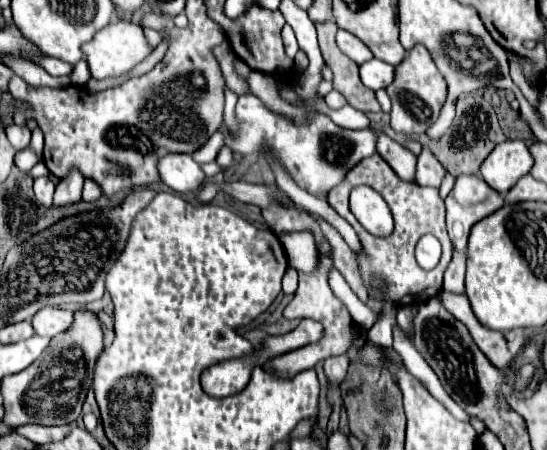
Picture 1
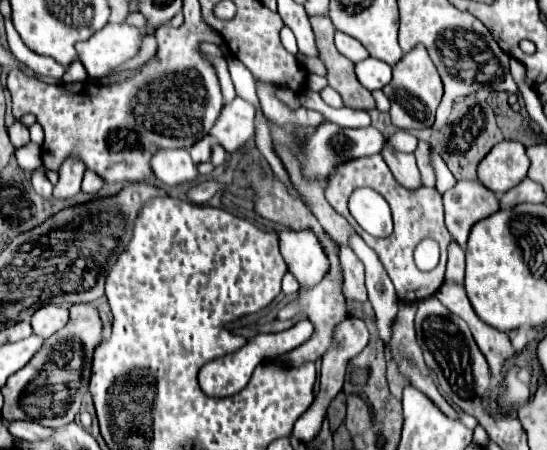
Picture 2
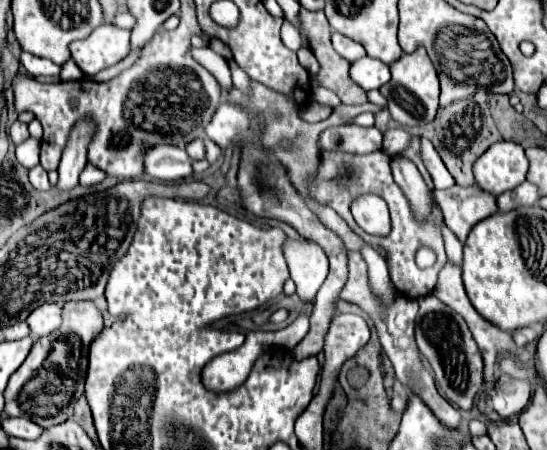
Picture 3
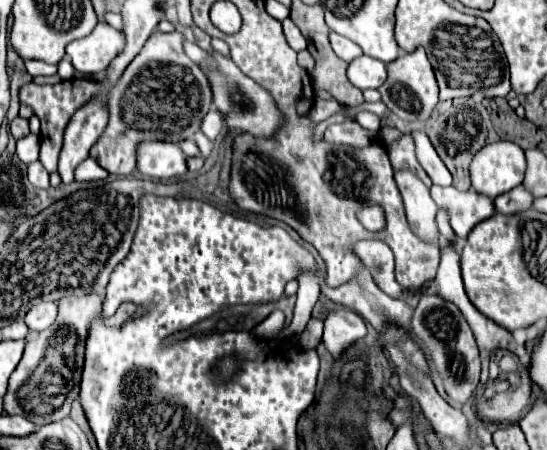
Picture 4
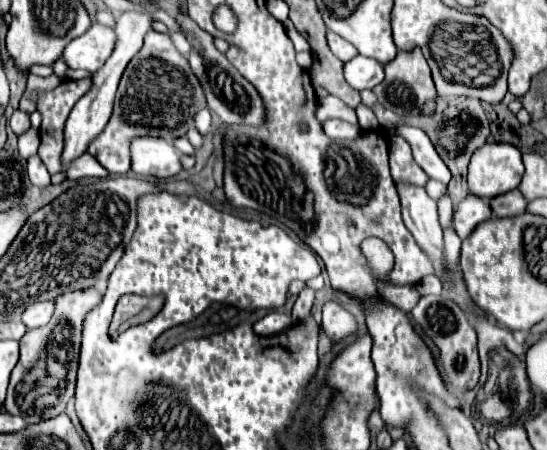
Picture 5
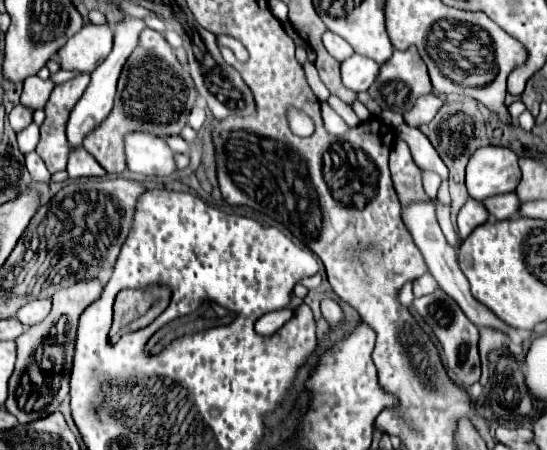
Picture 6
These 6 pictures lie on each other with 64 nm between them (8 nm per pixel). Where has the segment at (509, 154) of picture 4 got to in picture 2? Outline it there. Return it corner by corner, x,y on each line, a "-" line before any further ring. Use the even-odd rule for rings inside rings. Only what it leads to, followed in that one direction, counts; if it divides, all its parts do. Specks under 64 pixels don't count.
502,140
478,164
478,180
496,196
502,196
526,178
528,166
524,144

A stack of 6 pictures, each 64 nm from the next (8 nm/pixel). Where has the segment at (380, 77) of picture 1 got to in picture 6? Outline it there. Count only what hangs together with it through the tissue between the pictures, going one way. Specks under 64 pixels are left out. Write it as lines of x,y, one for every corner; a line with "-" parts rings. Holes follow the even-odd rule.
360,54
350,56
340,64
340,74
342,74
342,84
350,88
352,92
364,92
372,86
372,82
378,76
380,66
372,58
364,58

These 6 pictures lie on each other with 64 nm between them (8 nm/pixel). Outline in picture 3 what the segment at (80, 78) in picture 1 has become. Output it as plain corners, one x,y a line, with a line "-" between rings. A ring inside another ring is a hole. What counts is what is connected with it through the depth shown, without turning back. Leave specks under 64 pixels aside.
66,60
66,62
62,64
60,78
62,78
62,80
80,80
80,78
84,78
84,74
78,70
78,66
76,66
74,60

